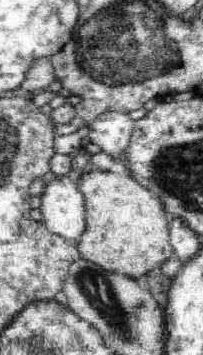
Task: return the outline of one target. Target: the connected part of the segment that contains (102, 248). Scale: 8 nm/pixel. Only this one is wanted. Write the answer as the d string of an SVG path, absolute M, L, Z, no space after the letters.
M119 169L76 172L75 178L85 197L86 225L76 243L80 257L134 279L171 258L170 216L156 192Z

